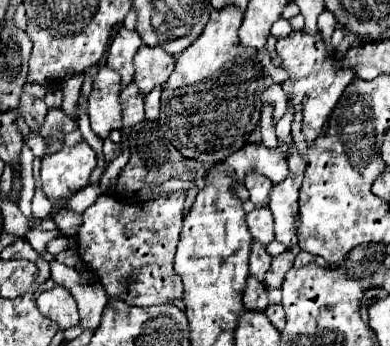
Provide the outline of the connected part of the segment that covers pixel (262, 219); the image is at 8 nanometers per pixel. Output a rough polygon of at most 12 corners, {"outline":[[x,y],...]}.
{"outline":[[269,209],[245,215],[255,241],[267,245],[275,239]]}

